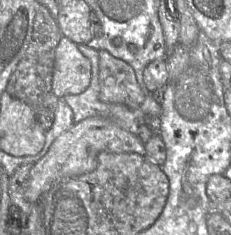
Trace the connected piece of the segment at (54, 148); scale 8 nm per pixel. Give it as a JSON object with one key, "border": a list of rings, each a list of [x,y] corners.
{"border":[[[92,116],[74,122],[68,130],[53,141],[47,153],[32,164],[33,167],[24,192],[26,200],[39,204],[42,197],[59,182],[94,171],[98,165],[98,155],[104,151],[146,154],[144,143],[137,135],[123,129],[109,118]]]}

